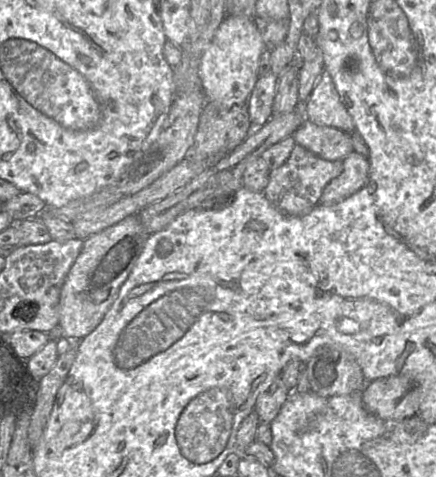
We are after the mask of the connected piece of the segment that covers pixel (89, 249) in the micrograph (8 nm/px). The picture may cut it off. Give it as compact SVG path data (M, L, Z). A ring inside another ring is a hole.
M132 214L84 240L61 288L58 326L62 336L83 339L100 324L133 269L149 235L138 214Z

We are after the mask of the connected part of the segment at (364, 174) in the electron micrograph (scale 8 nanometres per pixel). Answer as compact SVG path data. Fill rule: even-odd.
M353 151L342 160L342 164L341 174L325 186L318 204L329 206L339 203L358 192L367 183L369 163L365 157Z

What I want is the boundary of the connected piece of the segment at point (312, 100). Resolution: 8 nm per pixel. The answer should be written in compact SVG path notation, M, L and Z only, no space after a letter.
M323 70L309 98L305 101L306 119L351 134L355 123L344 106L330 74Z

